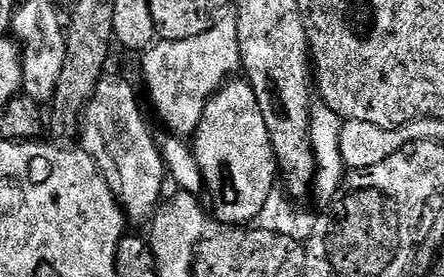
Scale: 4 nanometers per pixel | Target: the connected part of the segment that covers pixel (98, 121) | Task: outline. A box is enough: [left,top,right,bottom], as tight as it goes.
[79,76,167,220]

